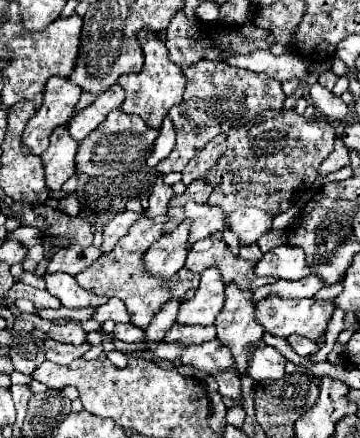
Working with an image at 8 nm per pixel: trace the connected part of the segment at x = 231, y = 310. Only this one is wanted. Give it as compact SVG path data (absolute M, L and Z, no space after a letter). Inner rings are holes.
M235 283L225 287L225 305L215 319L217 339L231 349L235 355L239 373L245 375L247 359L251 359L251 351L255 351L255 341L261 339L263 325L255 319L253 291L243 291Z

